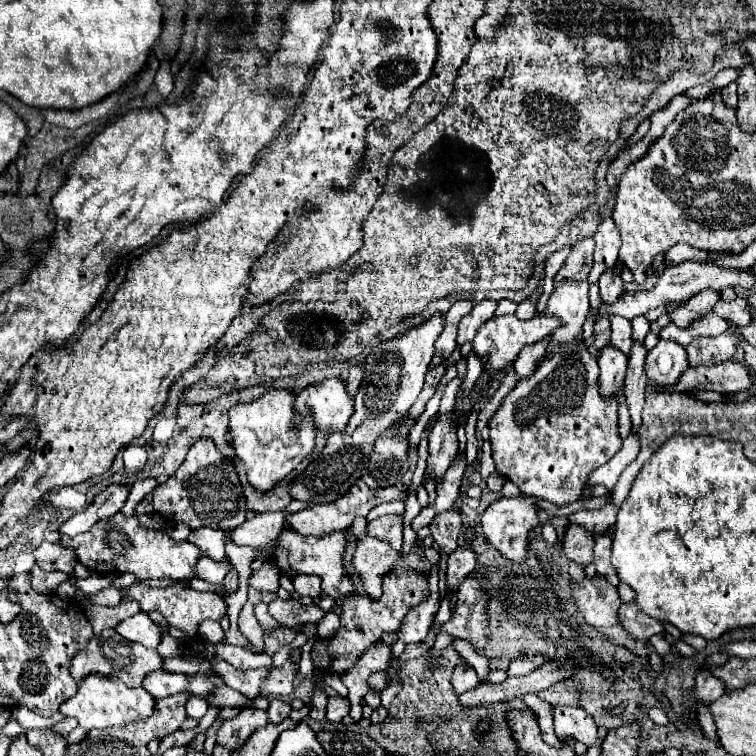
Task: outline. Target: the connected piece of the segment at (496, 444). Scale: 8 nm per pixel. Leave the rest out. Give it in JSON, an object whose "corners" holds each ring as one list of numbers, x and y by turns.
{"corners":[[560,280,554,286,546,314,558,316,564,326,552,332,552,344,548,348,546,360,538,366,538,370,530,378,522,378,488,420,496,470,504,478,512,480,522,490,522,494,544,498,556,506,576,502,588,484,588,476,606,464,622,446,618,432,618,402,614,396,600,396,596,358,578,338,588,312,588,280]]}

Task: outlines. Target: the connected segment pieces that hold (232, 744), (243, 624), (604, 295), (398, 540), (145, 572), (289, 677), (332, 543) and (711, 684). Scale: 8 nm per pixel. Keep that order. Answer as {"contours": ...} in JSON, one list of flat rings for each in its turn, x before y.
{"contours":[[[244,708,236,718,230,718,222,724,222,728,218,730,218,736,216,740,220,744,224,744,228,750,236,750,244,744,244,740,256,730,256,728,262,728,266,726,268,722,268,716,266,716,266,710,260,710,260,708]],[[250,602,244,604,244,608,240,610,240,618,238,618,238,628,240,632,248,638,250,646,254,650,262,650,264,648,264,638,262,638,262,628,260,622,254,616,254,606]],[[608,268,608,272,604,272,604,276,600,276,598,280,598,286,600,286,600,298,602,302,616,302,620,292,622,292,622,276,614,270,614,268]],[[386,514,376,520,368,522,367,532,382,540,388,542,396,552,402,550,402,514]],[[114,514,112,518,96,522,89,532,73,538,62,535,59,541,64,548,76,552,78,560,94,570,94,572,132,572,136,578,172,578,172,580,188,580,194,576,194,566,200,558,200,550,188,540,176,542,166,532,144,528,138,522,138,516]],[[286,660,284,666,274,668,268,676,268,680,262,684,262,696,274,694,274,696,288,696,292,692,292,682,298,674,298,662]],[[282,530,280,534,280,546,274,550,272,560,276,562,276,566,288,574,290,578,296,574,316,574,322,578,322,590,332,598,332,600,342,600,344,596,354,592,352,582,348,580,344,568,342,568,342,550,344,550,344,534,328,534,328,536,300,536,296,532,290,530]],[[704,672,696,674,696,684,694,684,694,700,702,700,704,704,710,704,714,700,718,700,722,694,726,692,724,684,720,684,720,680,716,680,710,672,704,678]]]}

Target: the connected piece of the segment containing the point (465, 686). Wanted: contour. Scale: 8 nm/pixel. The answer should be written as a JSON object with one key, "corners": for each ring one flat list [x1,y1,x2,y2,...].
{"corners":[[460,664,456,666,454,674,452,674,452,686,454,686,454,692,458,694,464,694,468,690,472,690,474,686,478,686,478,676,476,676,476,670,470,666,470,664]]}

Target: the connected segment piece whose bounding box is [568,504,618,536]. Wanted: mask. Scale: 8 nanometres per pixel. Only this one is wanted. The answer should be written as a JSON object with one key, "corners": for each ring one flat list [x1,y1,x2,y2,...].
{"corners":[[608,504,608,506,600,508,600,510,580,510,580,512,572,514,572,516,568,516,568,520,586,526,594,536,598,536,598,534,602,534,602,532,606,532,608,528,614,526,616,512,618,510,612,504]]}

